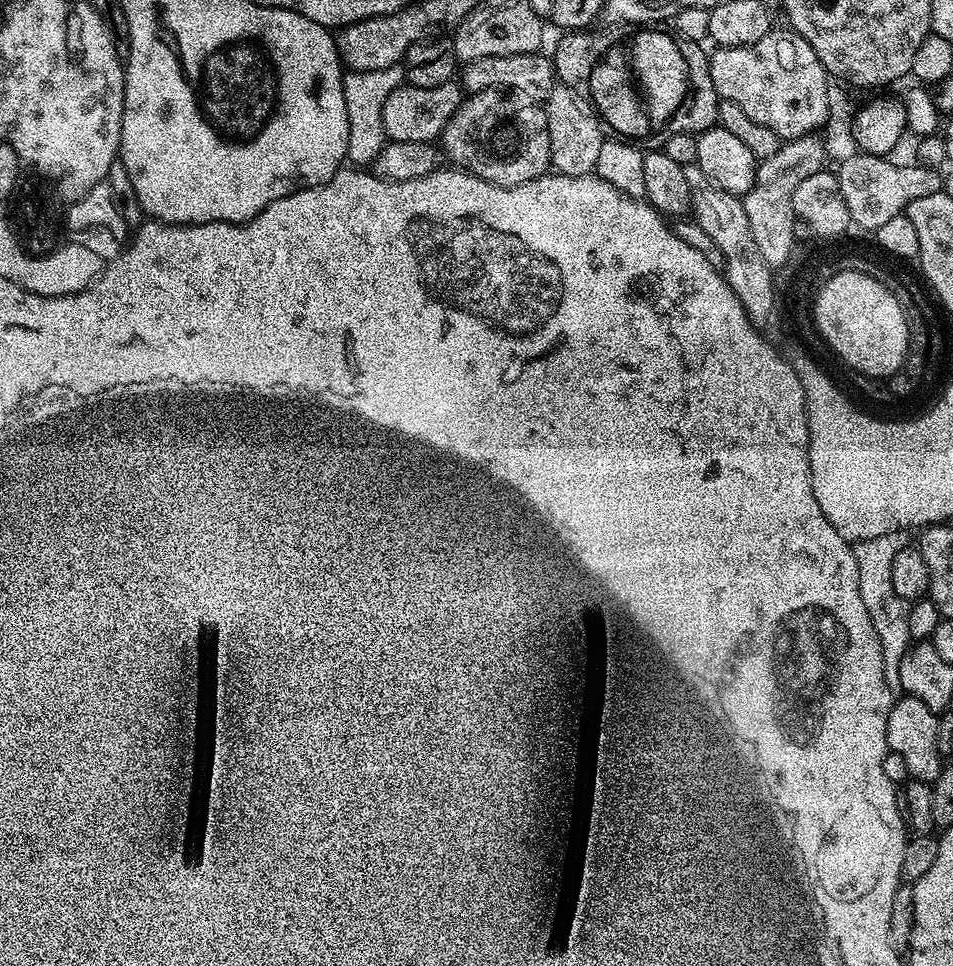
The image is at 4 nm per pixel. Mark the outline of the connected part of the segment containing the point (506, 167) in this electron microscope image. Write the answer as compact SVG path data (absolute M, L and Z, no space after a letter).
M498 88L471 93L440 133L438 144L443 155L447 159L449 156L456 163L453 165L457 169L470 172L491 184L497 184L499 188L513 188L536 180L549 171L552 163L547 111L539 103Z

